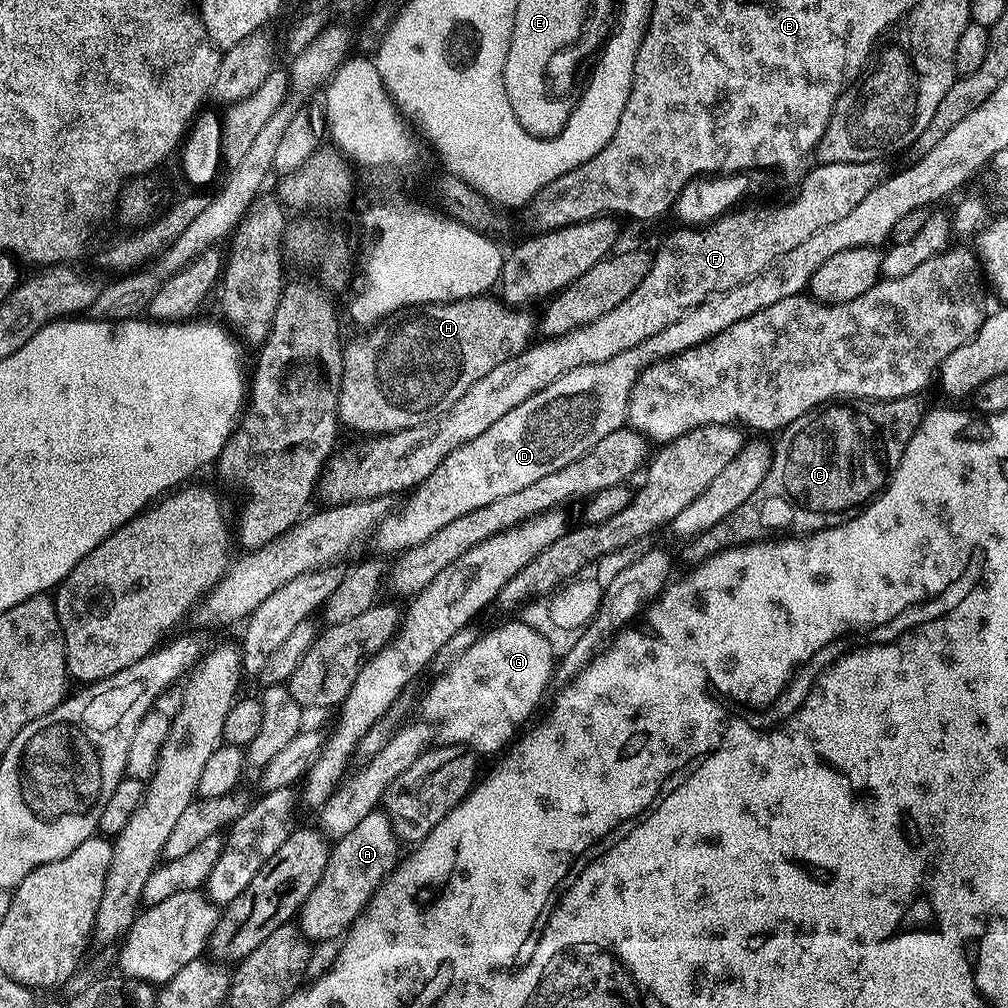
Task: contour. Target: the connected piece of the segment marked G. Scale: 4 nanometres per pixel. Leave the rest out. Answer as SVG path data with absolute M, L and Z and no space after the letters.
M504 624L481 640L472 640L458 662L434 680L423 715L429 721L444 723L443 739L449 744L465 745L477 754L503 753L503 748L513 743L512 735L520 724L531 718L553 680L554 653L550 642L529 624Z

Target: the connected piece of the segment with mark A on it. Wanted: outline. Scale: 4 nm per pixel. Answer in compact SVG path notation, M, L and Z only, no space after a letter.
M380 810L366 814L366 818L362 818L354 830L350 830L350 834L331 845L326 870L318 886L310 890L310 898L306 898L298 913L298 927L309 941L339 941L347 933L372 901L380 885L392 875L398 863L396 847L396 835L387 816Z

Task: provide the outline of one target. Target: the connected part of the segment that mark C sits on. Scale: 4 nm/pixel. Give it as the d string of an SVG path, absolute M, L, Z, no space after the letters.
M907 396L897 400L829 402L810 409L802 414L802 418L794 418L794 422L779 433L780 441L774 444L770 470L766 470L762 486L758 486L758 490L754 490L754 494L734 510L734 514L726 514L726 518L710 526L710 530L691 537L680 552L681 558L688 566L703 564L719 552L757 543L761 539L760 528L780 532L776 534L811 534L853 520L857 512L887 485L888 477L900 465L904 447L916 433L922 419L922 407L918 401L916 396Z

